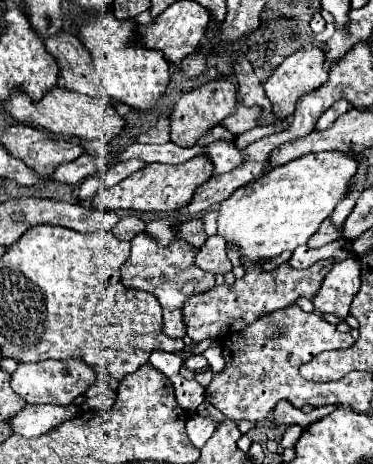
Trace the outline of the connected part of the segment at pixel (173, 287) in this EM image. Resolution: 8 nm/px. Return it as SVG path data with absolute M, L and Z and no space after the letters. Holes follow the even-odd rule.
M140 233L132 239L130 257L122 265L122 283L126 287L142 289L158 297L160 305L164 307L164 333L176 339L182 339L186 335L186 327L182 323L182 305L188 299L186 291L190 291L192 295L198 295L214 287L214 273L202 271L194 263L196 253L198 253L198 247L186 243L184 239L174 241L170 247L158 247L150 235ZM190 283L192 283L192 289L188 287Z

